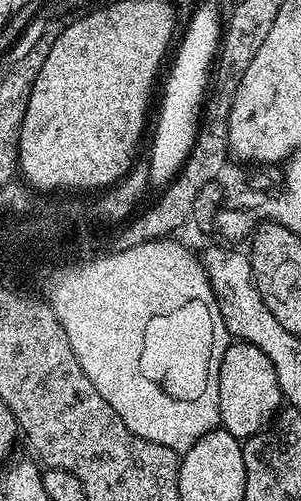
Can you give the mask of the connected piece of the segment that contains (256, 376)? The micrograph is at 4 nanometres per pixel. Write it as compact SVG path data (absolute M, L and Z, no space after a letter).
M228 342L219 362L219 421L222 430L234 439L246 441L250 435L262 431L284 403L277 373L269 357L252 343Z

